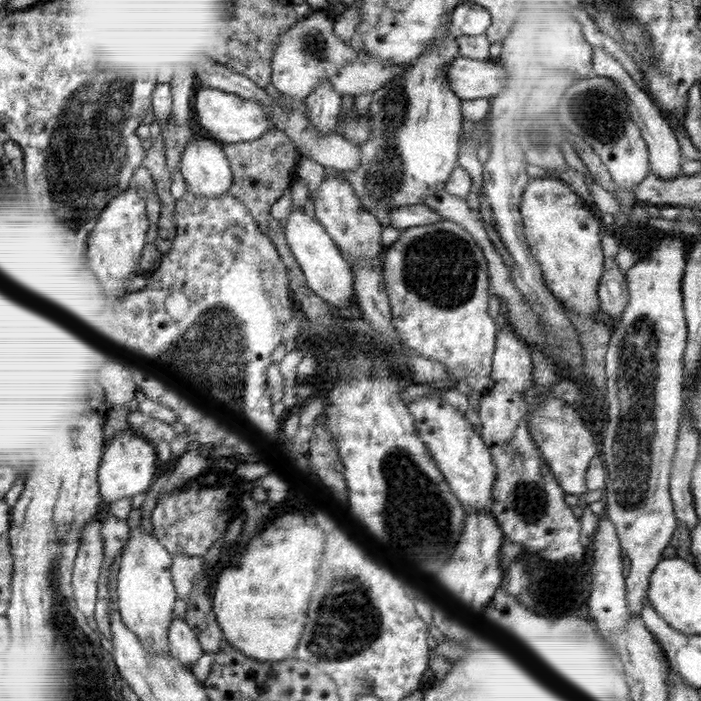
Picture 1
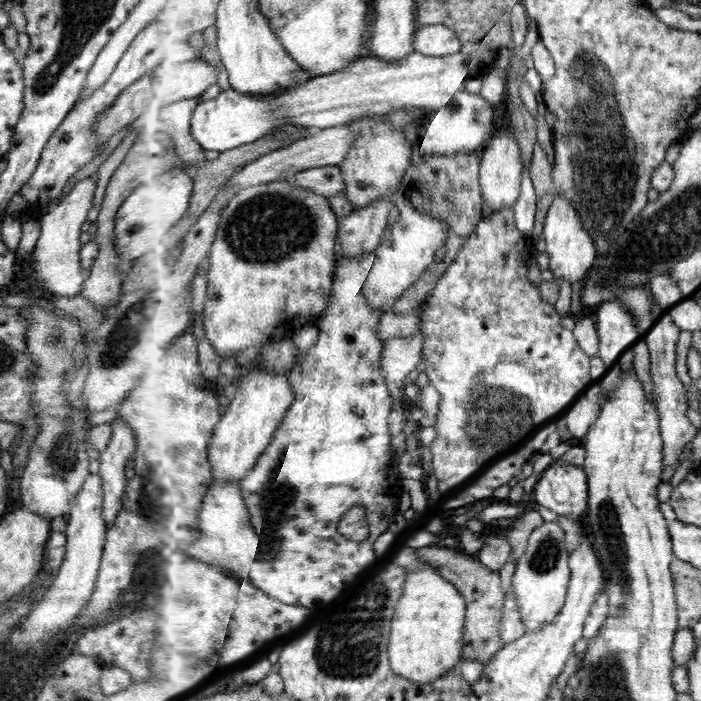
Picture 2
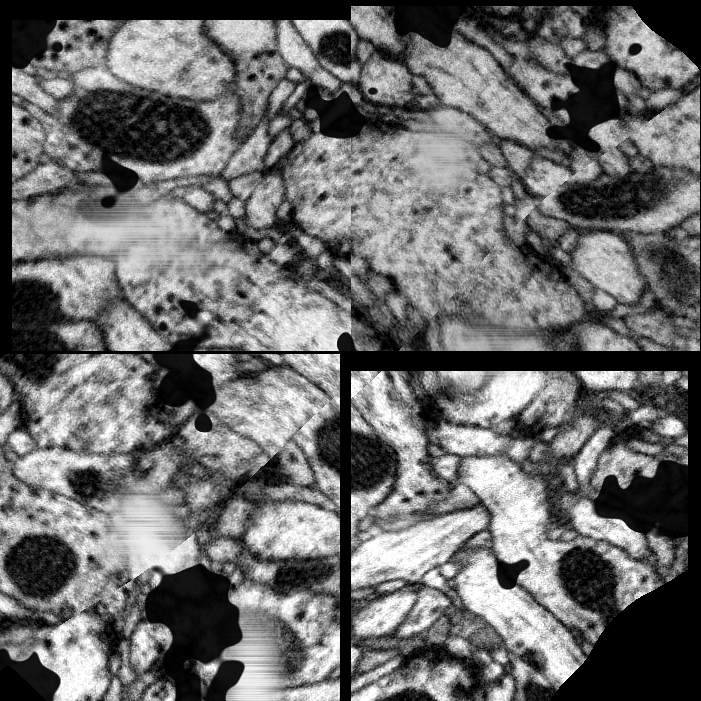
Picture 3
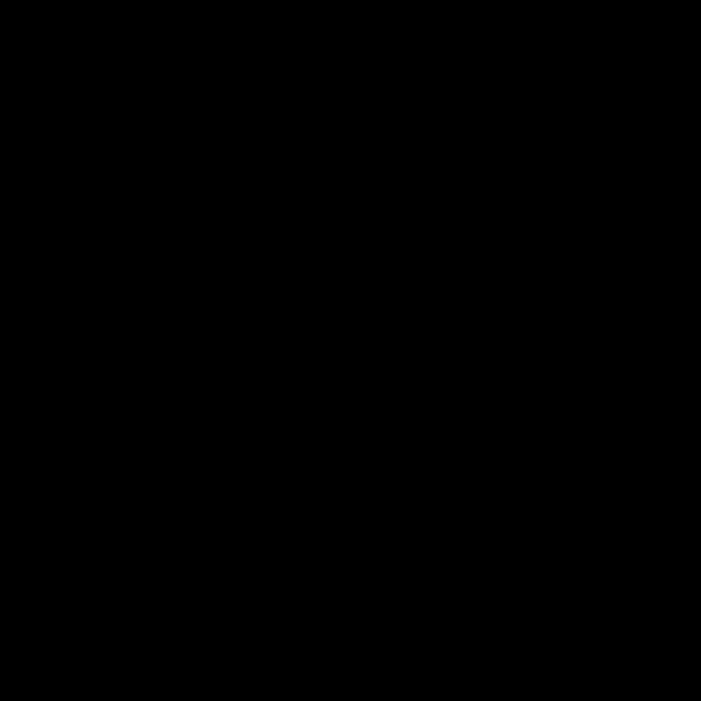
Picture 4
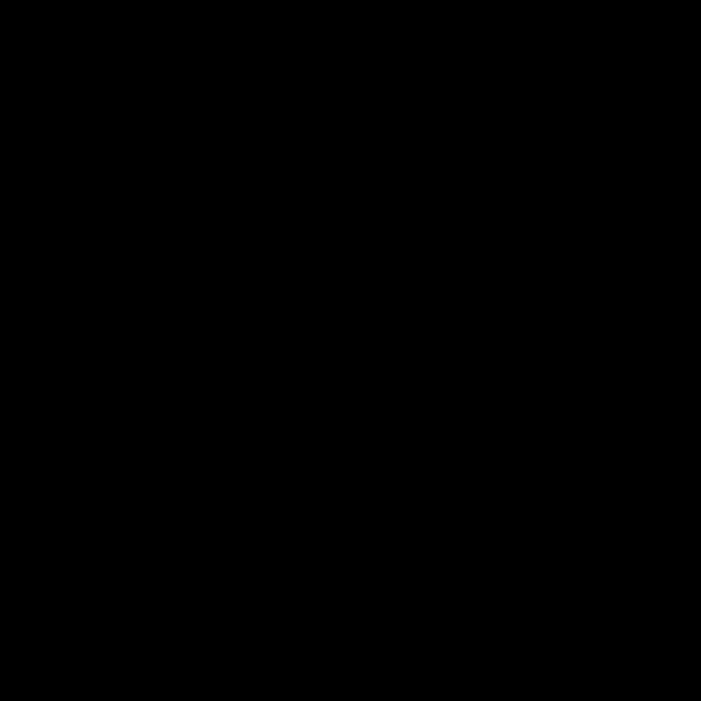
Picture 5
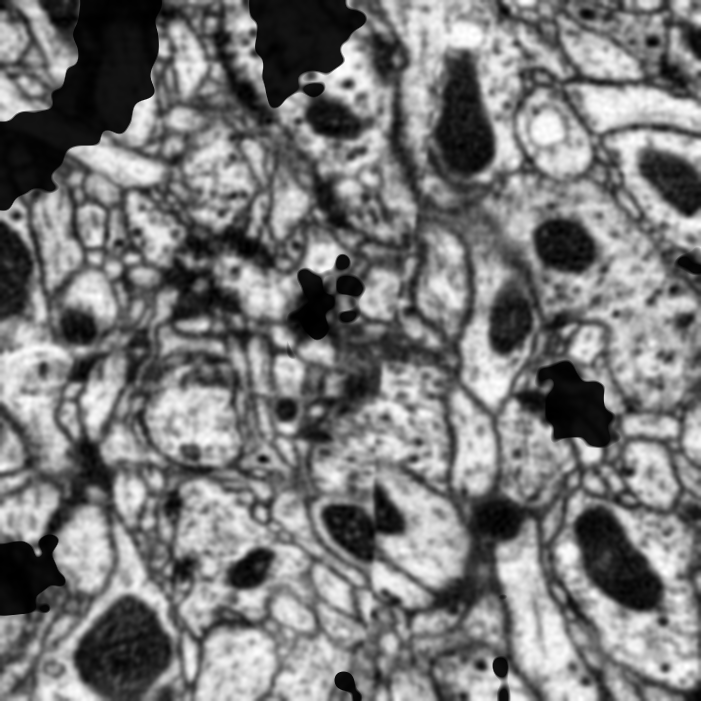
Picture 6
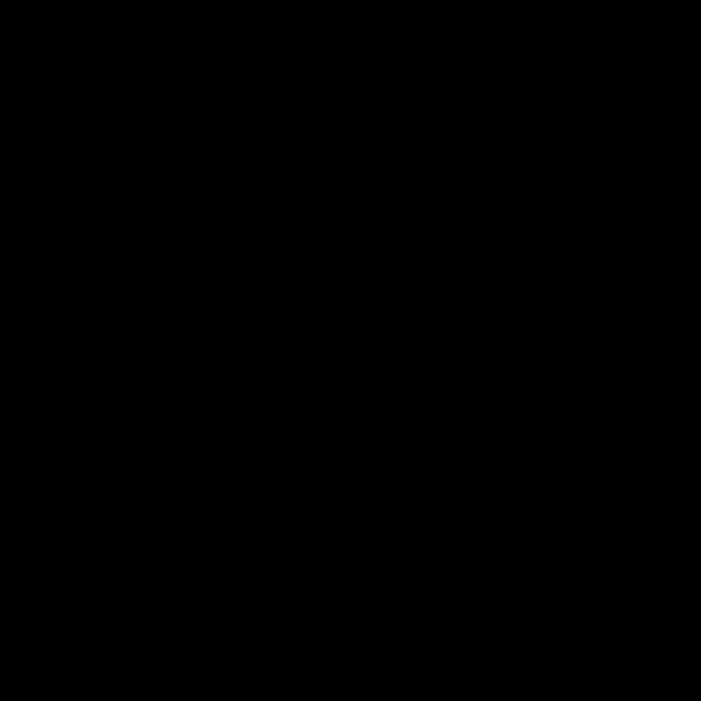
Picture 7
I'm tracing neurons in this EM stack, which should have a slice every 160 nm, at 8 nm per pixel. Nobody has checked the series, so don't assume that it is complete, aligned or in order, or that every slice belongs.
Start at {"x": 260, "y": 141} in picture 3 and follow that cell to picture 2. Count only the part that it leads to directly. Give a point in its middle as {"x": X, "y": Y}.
{"x": 515, "y": 392}

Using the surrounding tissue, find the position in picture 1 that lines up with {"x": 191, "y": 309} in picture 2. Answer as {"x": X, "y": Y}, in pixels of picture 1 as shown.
{"x": 510, "y": 327}

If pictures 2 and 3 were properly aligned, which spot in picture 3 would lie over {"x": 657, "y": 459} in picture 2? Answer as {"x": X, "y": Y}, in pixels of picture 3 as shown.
{"x": 462, "y": 29}

